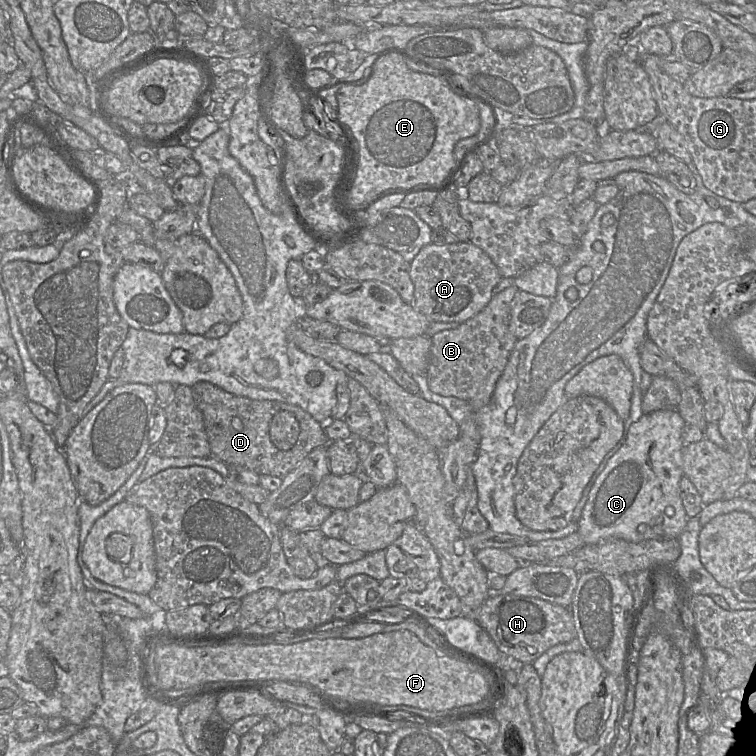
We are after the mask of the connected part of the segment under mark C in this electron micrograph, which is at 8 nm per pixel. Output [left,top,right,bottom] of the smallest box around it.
[578,410,689,545]

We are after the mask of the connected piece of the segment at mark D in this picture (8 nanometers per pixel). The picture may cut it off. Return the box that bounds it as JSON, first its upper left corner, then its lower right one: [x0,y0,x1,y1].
[191,381,331,478]

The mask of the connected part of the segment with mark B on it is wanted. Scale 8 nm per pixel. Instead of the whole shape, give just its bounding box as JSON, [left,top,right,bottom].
[425,285,519,412]

